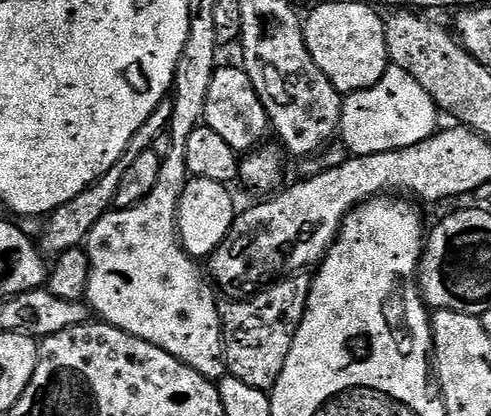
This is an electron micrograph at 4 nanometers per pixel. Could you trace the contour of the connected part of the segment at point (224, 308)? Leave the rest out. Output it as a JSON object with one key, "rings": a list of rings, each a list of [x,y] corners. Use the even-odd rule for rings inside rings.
{"rings":[[[285,277],[267,287],[263,291],[251,296],[247,301],[224,301],[219,304],[220,329],[224,341],[224,362],[227,374],[232,375],[238,381],[246,381],[246,385],[254,385],[254,389],[262,389],[271,392],[278,377],[282,373],[282,365],[286,365],[286,359],[290,357],[290,345],[294,345],[294,337],[298,333],[298,325],[304,316],[304,310],[308,304],[307,278]]]}

